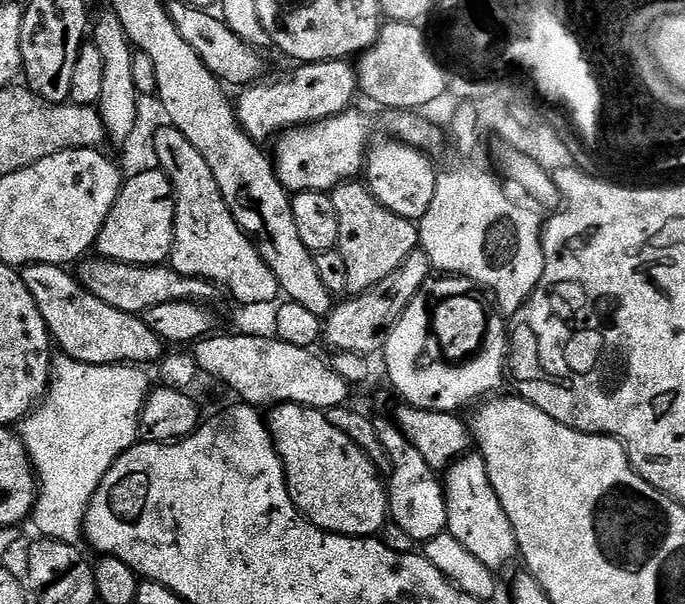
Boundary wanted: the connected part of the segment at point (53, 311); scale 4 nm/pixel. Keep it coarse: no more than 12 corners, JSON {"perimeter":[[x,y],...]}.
{"perimeter":[[67,267],[20,272],[55,347],[83,364],[155,365],[166,345]]}

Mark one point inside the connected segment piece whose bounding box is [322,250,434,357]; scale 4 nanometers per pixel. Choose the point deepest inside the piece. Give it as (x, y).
(360, 325)

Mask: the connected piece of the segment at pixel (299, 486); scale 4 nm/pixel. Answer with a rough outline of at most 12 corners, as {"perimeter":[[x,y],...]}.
{"perimeter":[[319,408],[266,423],[303,519],[372,538],[386,484]]}

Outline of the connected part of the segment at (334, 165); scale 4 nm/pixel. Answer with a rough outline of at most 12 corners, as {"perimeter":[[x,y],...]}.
{"perimeter":[[349,110],[281,132],[276,177],[327,192],[363,173],[368,120]]}

